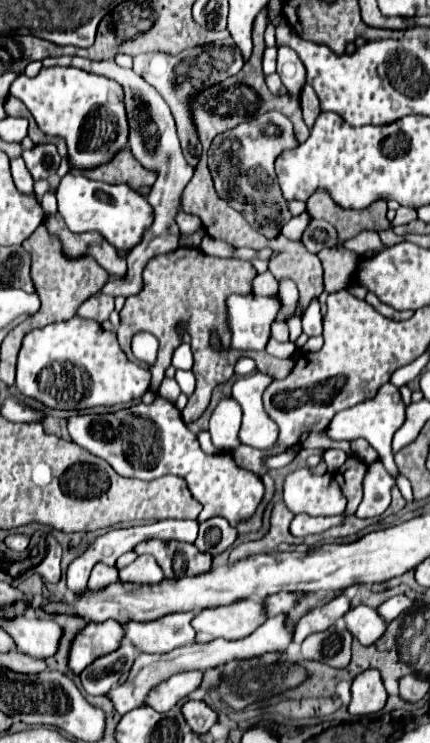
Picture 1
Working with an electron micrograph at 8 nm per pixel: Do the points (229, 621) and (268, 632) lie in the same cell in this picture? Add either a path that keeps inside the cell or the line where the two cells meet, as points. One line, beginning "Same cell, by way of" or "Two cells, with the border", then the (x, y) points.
Two cells, with the border (195, 641), (208, 643), (216, 638), (239, 640), (255, 632), (256, 628), (261, 626), (267, 618)

